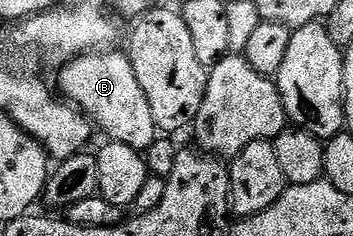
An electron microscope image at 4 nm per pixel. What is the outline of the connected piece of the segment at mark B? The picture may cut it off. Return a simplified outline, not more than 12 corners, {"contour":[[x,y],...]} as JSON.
{"contour":[[128,54],[60,68],[60,94],[112,142],[159,135]]}

